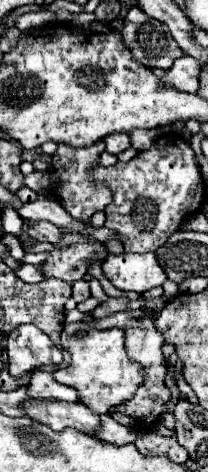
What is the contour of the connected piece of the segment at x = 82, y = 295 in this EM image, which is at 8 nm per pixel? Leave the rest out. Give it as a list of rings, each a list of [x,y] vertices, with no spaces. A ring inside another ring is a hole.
[[[76,280],[76,284],[72,284],[72,298],[76,302],[82,302],[90,296],[90,288],[88,288],[88,282],[86,280]]]

